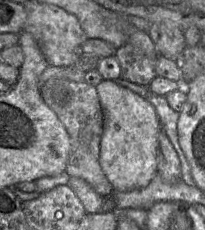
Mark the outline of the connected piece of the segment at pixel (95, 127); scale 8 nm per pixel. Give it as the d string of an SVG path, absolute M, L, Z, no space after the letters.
M49 78L41 83L39 91L45 104L56 113L70 136L71 150L66 166L68 175L85 180L104 198L118 192L104 174L99 163L104 115L96 87L84 81L75 82L66 78Z

